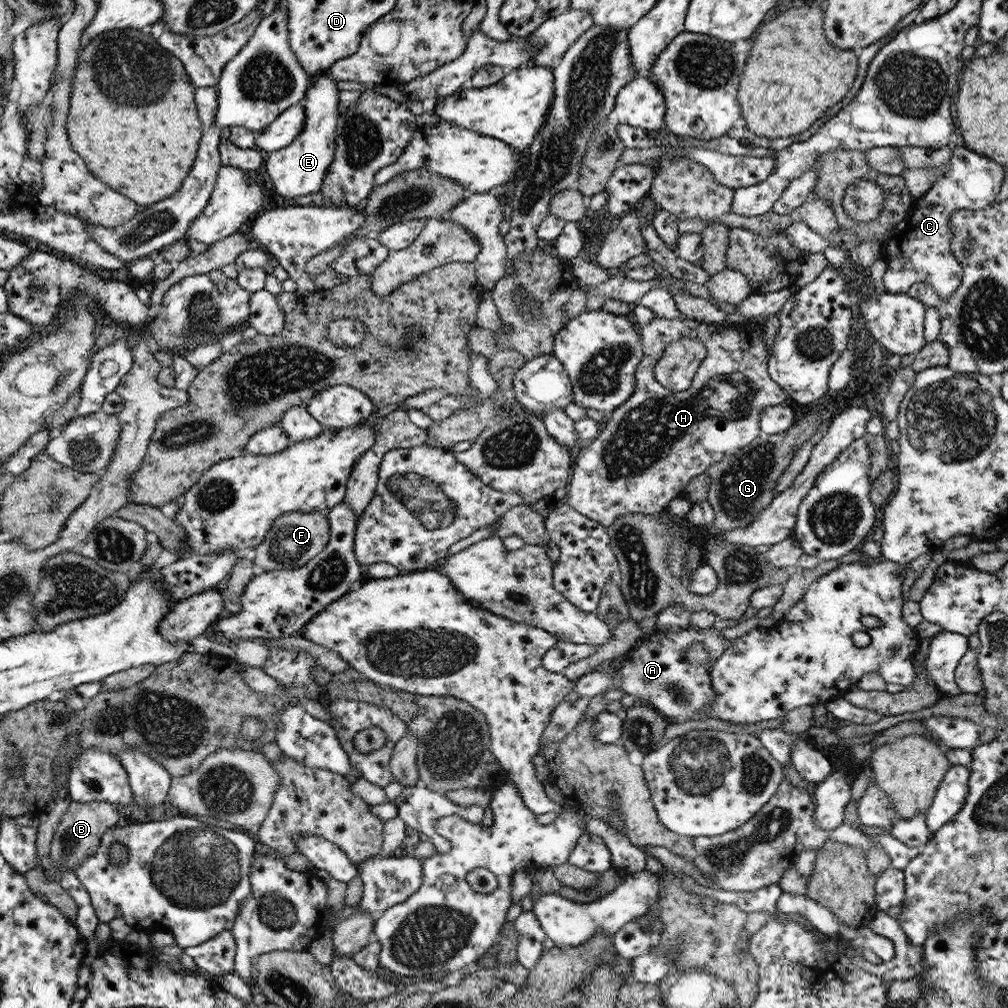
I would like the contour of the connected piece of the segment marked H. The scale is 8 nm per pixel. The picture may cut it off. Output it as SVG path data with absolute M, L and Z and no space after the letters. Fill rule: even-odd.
M685 318L652 320L638 329L644 354L635 373L635 392L622 406L611 411L606 427L600 435L580 445L570 469L567 503L586 519L610 527L619 517L628 513L654 515L666 511L668 503L684 495L686 485L695 476L706 472L715 462L722 460L762 434L760 414L762 408L788 403L786 392L770 377L767 370L768 349L764 343L763 327L745 323L741 327L728 327L723 323L704 323ZM680 338L692 338L706 346L707 355L698 367L693 387L673 392L658 383L654 366L664 348Z

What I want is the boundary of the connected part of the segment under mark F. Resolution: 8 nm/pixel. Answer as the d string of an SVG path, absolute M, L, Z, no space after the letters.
M294 511L280 515L264 542L256 549L253 560L258 571L295 569L304 566L310 560L321 554L329 544L329 535L332 533L329 518L324 511Z

